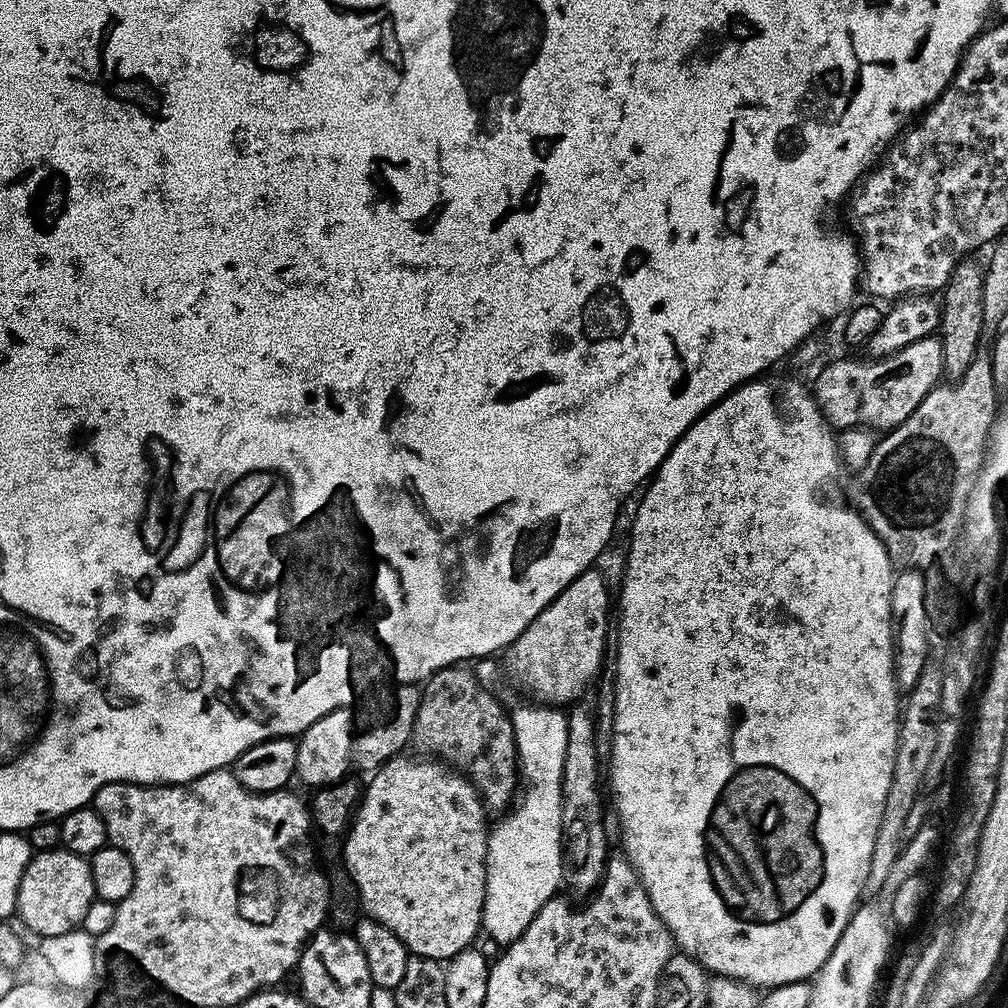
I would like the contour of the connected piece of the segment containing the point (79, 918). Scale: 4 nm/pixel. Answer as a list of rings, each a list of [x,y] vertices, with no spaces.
[[[63,850],[36,852],[22,874],[15,915],[30,931],[37,932],[37,937],[57,936],[77,931],[96,899],[94,878],[85,857]]]

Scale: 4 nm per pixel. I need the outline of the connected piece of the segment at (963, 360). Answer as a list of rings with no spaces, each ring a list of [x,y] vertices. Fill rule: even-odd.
[[[963,260],[953,269],[950,279],[942,290],[943,298],[940,298],[940,326],[938,334],[941,341],[941,355],[943,359],[943,371],[949,377],[958,378],[970,366],[972,357],[978,351],[976,343],[980,340],[980,324],[984,320],[984,287],[983,273],[980,266],[976,266],[971,260]]]

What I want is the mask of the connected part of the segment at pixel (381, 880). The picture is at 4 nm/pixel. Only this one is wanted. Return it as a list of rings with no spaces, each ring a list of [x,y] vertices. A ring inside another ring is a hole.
[[[401,754],[391,760],[387,760],[382,767],[377,768],[372,780],[365,790],[363,799],[359,801],[358,811],[347,829],[346,837],[348,841],[344,844],[344,864],[348,867],[348,872],[352,875],[352,880],[356,883],[355,891],[358,893],[359,903],[362,905],[371,919],[378,921],[382,926],[386,926],[406,947],[409,953],[414,956],[425,956],[431,960],[447,962],[453,960],[460,952],[469,951],[473,947],[472,939],[476,935],[481,935],[482,921],[484,918],[484,899],[486,898],[486,882],[488,881],[488,837],[490,835],[490,823],[484,817],[486,805],[476,790],[475,784],[467,776],[443,763],[432,758],[416,758],[411,760],[408,754]]]

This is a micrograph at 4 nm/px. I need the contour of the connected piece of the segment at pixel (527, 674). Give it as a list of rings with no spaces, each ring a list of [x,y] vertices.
[[[589,570],[578,574],[526,630],[509,644],[506,649],[508,655],[508,672],[516,679],[516,684],[537,705],[540,706],[572,706],[576,700],[596,680],[600,672],[600,663],[604,660],[604,639],[608,636],[608,584],[604,576],[597,570]]]

